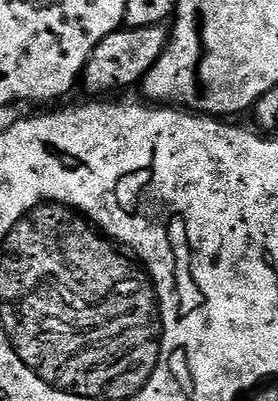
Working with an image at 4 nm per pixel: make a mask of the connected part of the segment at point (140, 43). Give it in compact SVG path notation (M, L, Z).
M156 24L155 26L143 26L142 28L120 27L116 32L107 34L95 46L91 58L85 63L83 73L83 84L90 92L90 97L105 98L110 94L117 94L120 88L129 88L140 85L145 79L145 75L159 62L163 50L169 41L169 28L165 24Z

